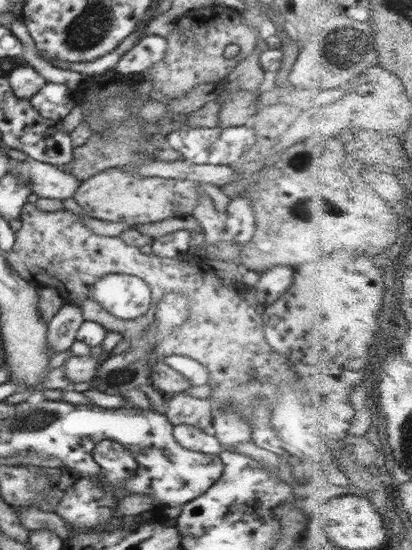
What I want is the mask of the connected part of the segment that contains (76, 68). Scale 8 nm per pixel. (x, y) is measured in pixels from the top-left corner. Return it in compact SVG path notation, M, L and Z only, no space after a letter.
M138 28L137 32L133 32L130 36L127 36L113 51L95 61L71 63L57 58L54 66L70 70L76 75L89 75L90 77L94 77L96 75L105 74L109 72L110 69L113 69L119 61L119 58L140 40L139 37L143 37L143 31L143 28Z

